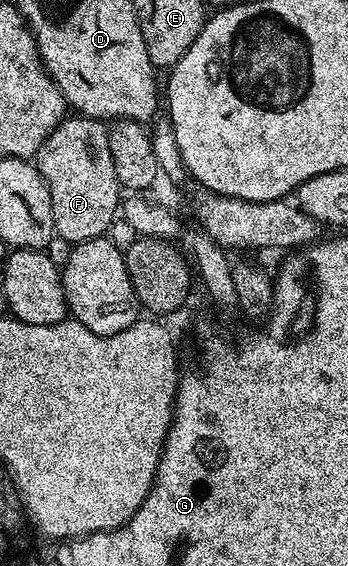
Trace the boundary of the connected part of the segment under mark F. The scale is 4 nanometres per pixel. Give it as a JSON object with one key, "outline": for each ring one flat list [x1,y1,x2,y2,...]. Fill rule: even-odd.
{"outline":[[78,114,66,117,40,146,35,155,35,165,51,194,51,216,56,237,76,244,102,237,108,231,121,204,121,185,104,121]]}

